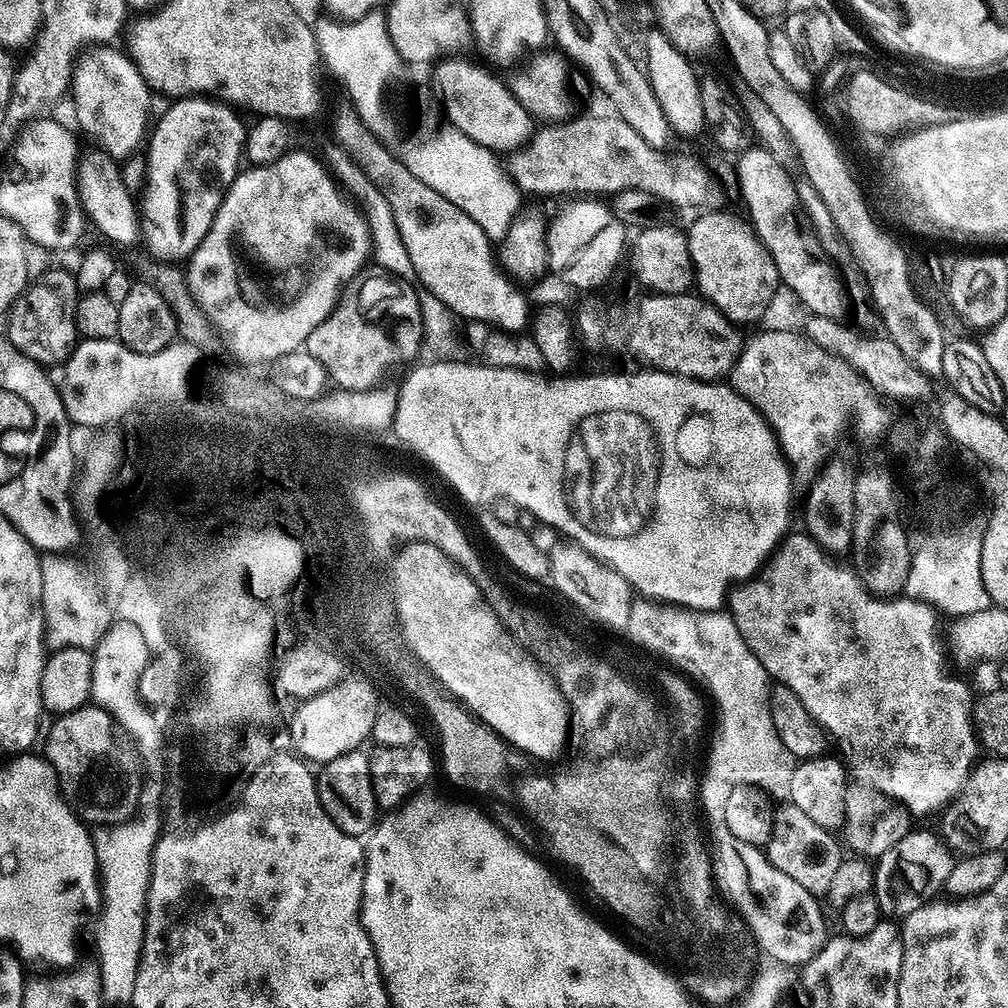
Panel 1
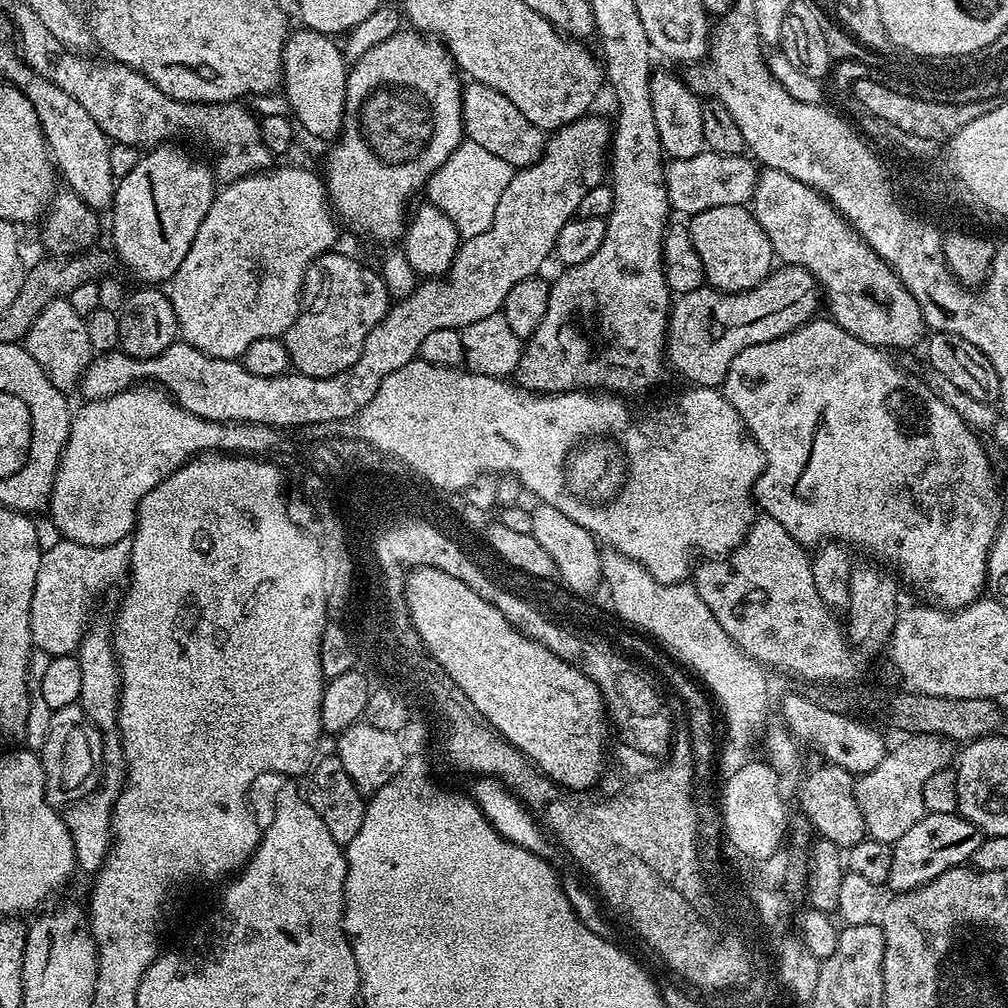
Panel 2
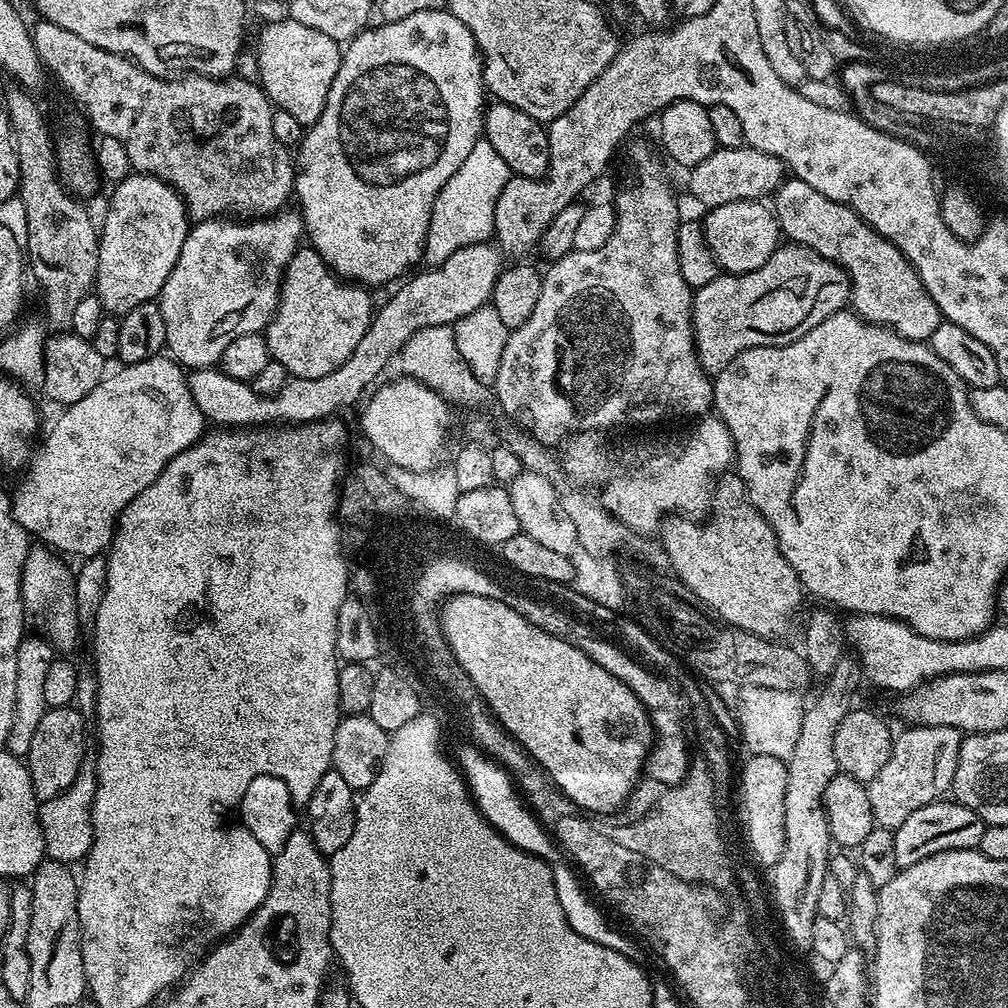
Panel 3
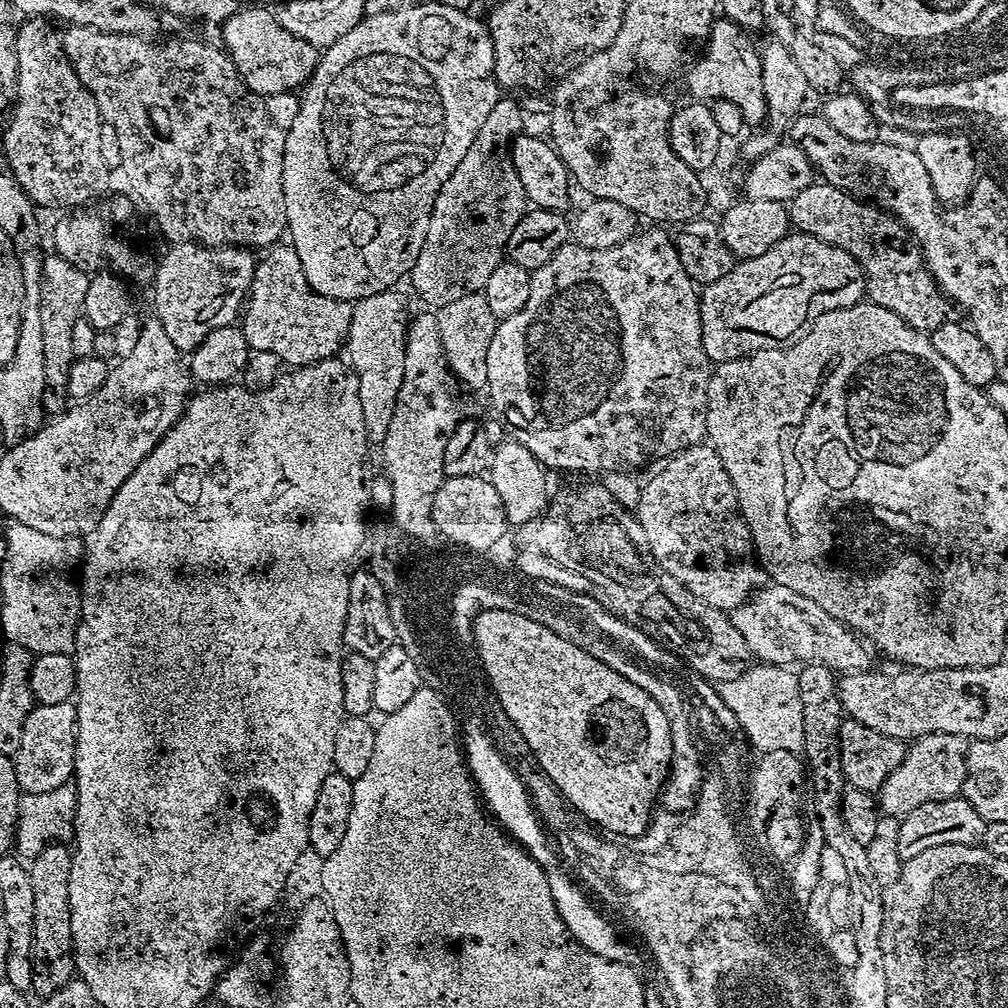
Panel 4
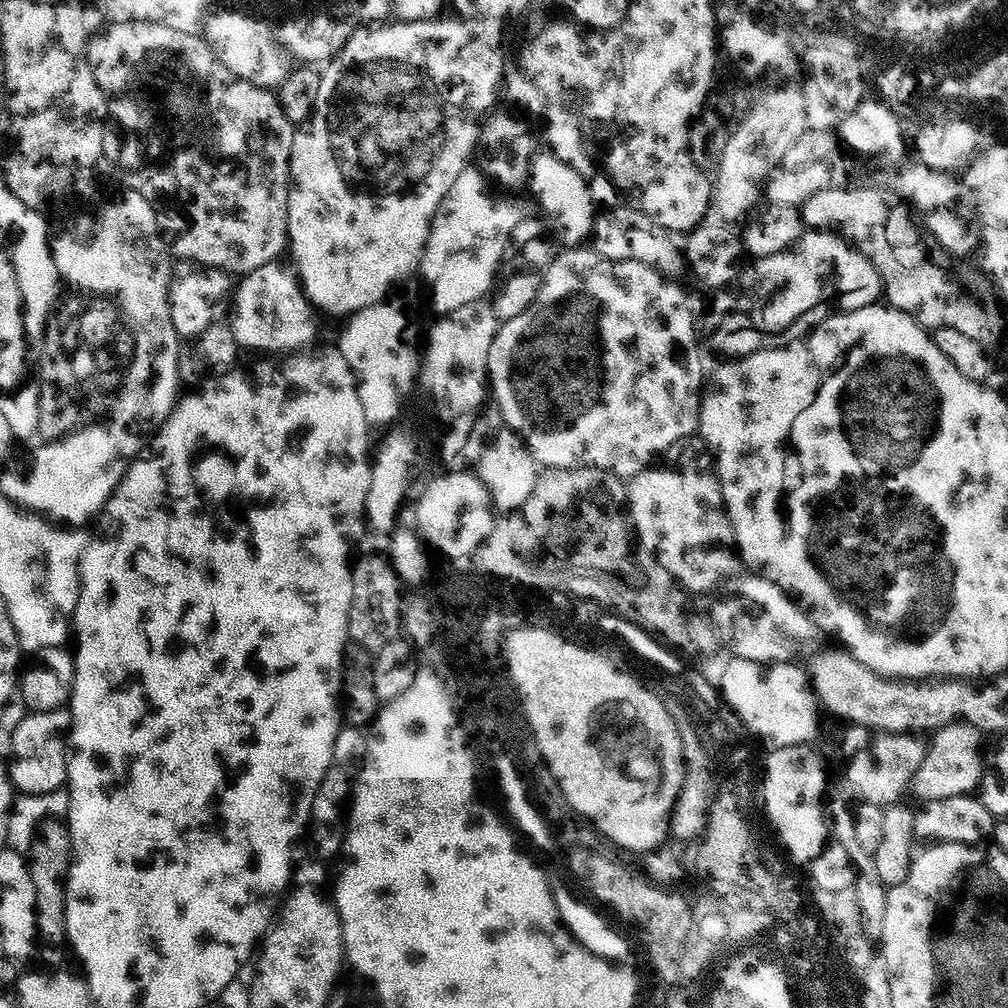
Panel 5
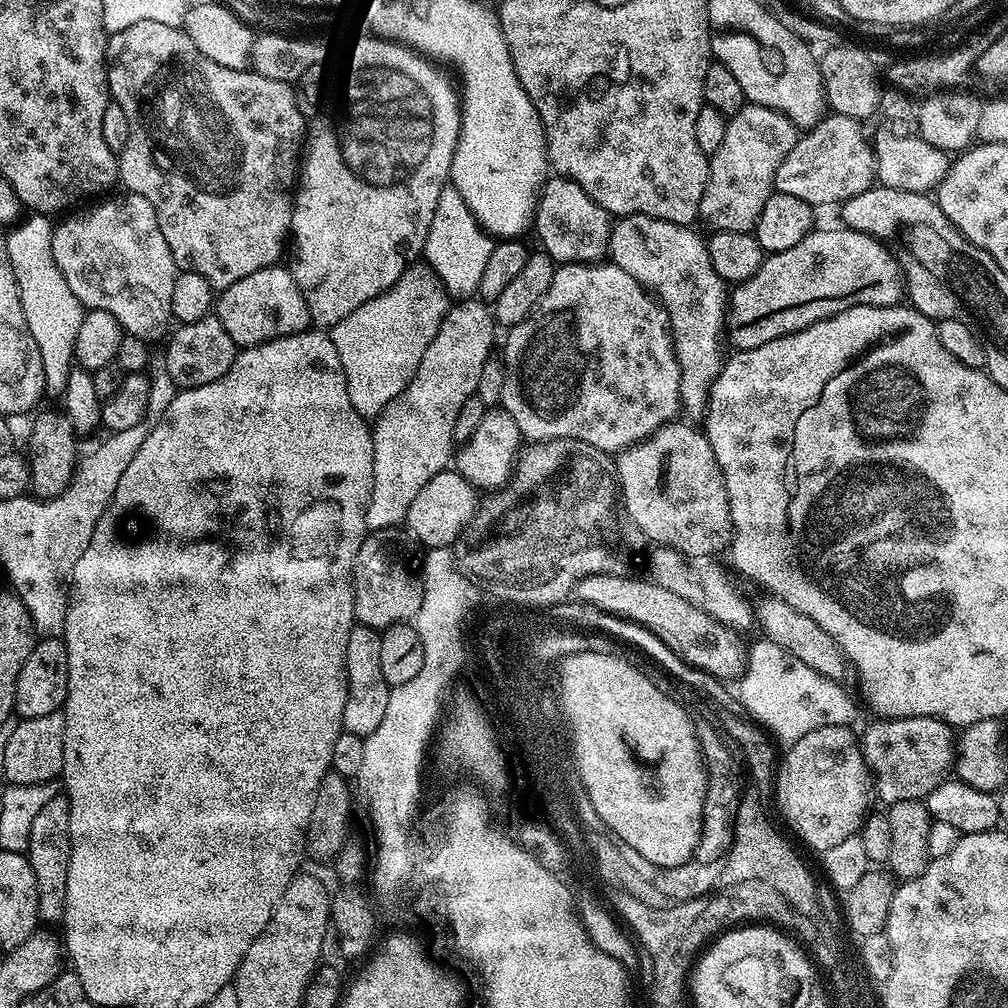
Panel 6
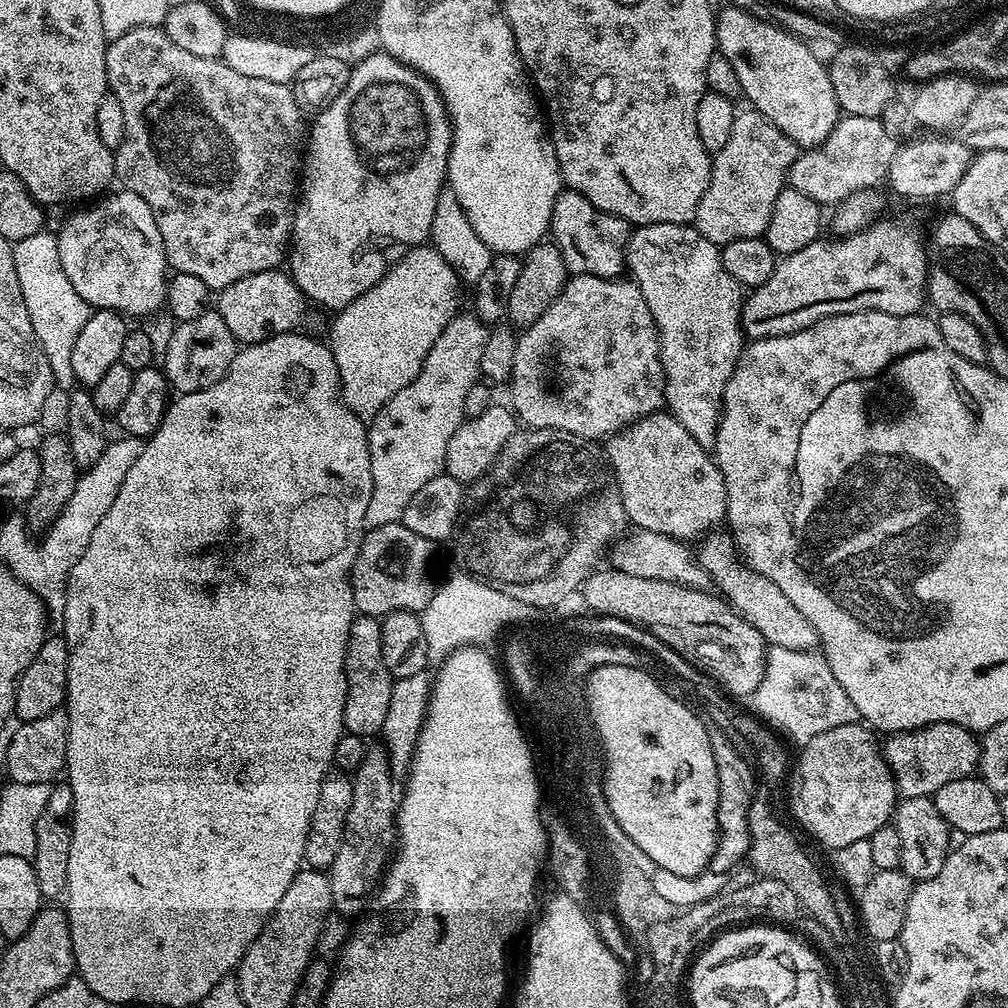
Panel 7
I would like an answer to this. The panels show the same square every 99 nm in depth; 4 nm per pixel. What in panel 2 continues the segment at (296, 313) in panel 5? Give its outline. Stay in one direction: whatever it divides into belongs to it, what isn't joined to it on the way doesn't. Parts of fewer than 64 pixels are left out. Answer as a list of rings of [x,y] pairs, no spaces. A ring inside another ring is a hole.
[[[340,250],[324,252],[308,267],[302,293],[303,311],[282,337],[291,367],[301,376],[314,378],[326,378],[347,372],[350,366],[354,366],[354,362],[358,362],[370,330],[374,330],[374,326],[382,322],[389,307],[388,288],[384,284],[383,276],[375,267],[367,268],[366,265],[343,256]]]

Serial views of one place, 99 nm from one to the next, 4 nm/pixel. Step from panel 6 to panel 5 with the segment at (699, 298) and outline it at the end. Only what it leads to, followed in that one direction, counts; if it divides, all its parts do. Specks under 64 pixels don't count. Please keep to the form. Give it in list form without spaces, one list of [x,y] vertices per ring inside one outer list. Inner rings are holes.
[[[608,206],[605,207],[603,211],[599,213],[599,215],[597,215],[596,220],[592,223],[592,234],[590,237],[590,244],[591,247],[596,249],[596,253],[600,256],[605,256],[606,258],[610,258],[611,260],[633,260],[634,262],[642,262],[643,264],[649,264],[651,268],[657,268],[657,270],[660,271],[663,276],[669,278],[676,278],[679,277],[678,274],[680,271],[682,273],[685,271],[686,261],[681,245],[677,243],[677,241],[675,244],[675,242],[672,240],[675,240],[673,233],[669,232],[668,229],[663,228],[663,226],[661,226],[661,224],[659,224],[658,222],[654,222],[654,218],[650,218],[646,214],[642,214],[642,210],[634,210],[633,208],[626,208],[623,206]]]

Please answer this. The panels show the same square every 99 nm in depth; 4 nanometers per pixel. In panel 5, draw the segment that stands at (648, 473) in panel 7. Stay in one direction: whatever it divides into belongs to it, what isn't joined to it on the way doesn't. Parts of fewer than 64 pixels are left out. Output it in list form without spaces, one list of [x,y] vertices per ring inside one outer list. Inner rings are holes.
[[[689,438],[675,450],[669,451],[666,459],[668,464],[662,465],[661,468],[649,466],[627,481],[626,511],[630,517],[631,527],[634,529],[635,539],[638,544],[640,539],[640,544],[644,547],[643,551],[655,556],[656,563],[661,564],[676,579],[676,583],[681,588],[689,593],[706,592],[719,580],[727,581],[737,571],[736,564],[738,568],[732,523],[728,520],[728,511],[724,509],[714,457],[703,440]]]

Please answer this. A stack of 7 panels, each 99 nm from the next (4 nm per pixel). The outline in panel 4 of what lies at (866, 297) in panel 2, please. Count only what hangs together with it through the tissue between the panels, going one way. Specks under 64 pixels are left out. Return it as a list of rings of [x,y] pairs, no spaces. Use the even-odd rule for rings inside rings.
[[[827,182],[806,186],[787,205],[788,219],[795,231],[846,250],[863,266],[866,296],[871,303],[894,310],[898,318],[925,334],[938,330],[953,315],[954,305],[937,286],[919,244],[892,213]]]

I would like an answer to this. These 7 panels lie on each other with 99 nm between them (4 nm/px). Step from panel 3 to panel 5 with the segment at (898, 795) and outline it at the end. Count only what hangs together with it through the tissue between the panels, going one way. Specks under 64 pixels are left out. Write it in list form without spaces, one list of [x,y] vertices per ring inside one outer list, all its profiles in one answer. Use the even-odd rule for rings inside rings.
[[[957,722],[935,729],[932,738],[927,741],[922,766],[914,774],[911,791],[917,792],[921,801],[975,793],[986,771],[985,757],[984,760],[980,757],[981,732],[973,724]]]

